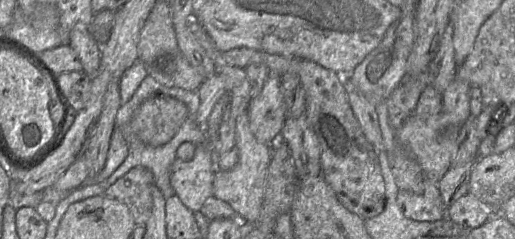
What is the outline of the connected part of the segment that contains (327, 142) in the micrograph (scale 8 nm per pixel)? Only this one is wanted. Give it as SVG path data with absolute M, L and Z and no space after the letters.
M248 48L221 51L217 64L245 68L250 64L265 66L280 77L286 73L299 75L305 92L306 118L321 148L322 175L341 204L363 220L381 214L386 206L386 188L378 151L367 141L350 106L345 78L311 60L269 54Z

